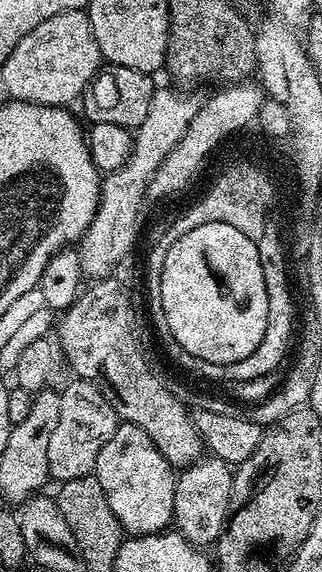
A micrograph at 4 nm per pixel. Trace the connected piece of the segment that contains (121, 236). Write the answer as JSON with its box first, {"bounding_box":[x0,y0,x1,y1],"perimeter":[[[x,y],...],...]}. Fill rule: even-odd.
{"bounding_box":[77,87,200,280],"perimeter":[[[158,87],[154,91],[147,117],[135,130],[132,153],[127,162],[102,179],[100,204],[95,218],[77,246],[82,277],[89,280],[106,279],[132,252],[137,242],[139,212],[143,198],[148,195],[150,179],[166,154],[178,144],[200,105],[200,99],[169,88]]]}

